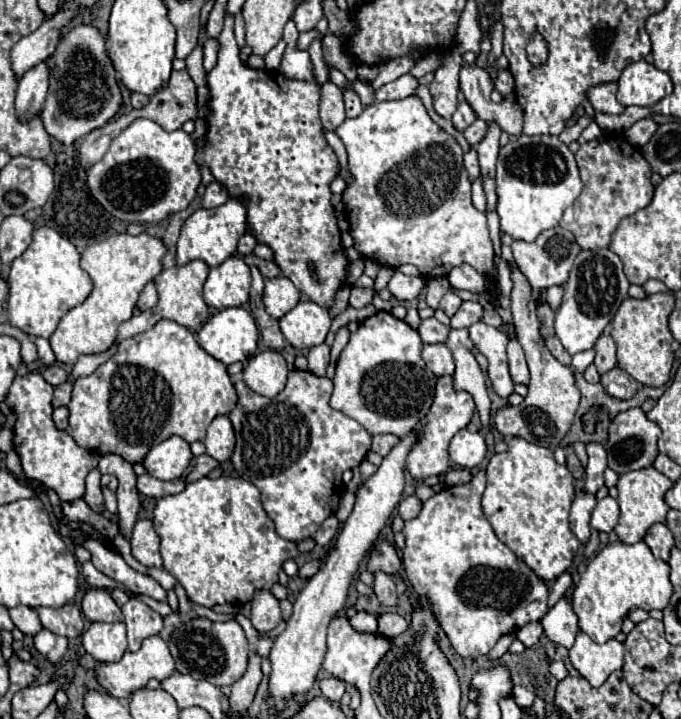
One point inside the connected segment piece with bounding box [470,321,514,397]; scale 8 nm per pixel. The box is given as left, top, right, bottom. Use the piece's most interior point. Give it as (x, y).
(491, 342)

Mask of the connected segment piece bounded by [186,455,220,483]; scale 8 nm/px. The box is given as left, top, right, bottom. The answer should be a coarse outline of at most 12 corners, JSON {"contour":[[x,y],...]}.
{"contour":[[198,455],[186,483],[206,477],[220,463],[210,455]]}

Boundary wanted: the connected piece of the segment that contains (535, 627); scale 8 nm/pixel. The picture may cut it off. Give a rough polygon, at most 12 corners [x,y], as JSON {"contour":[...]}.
{"contour":[[540,622],[525,625],[516,637],[526,648],[538,643],[543,633]]}

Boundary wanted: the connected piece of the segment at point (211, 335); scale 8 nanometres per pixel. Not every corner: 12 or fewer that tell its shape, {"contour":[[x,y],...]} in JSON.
{"contour":[[244,307],[218,311],[198,331],[206,353],[232,365],[258,349]]}

